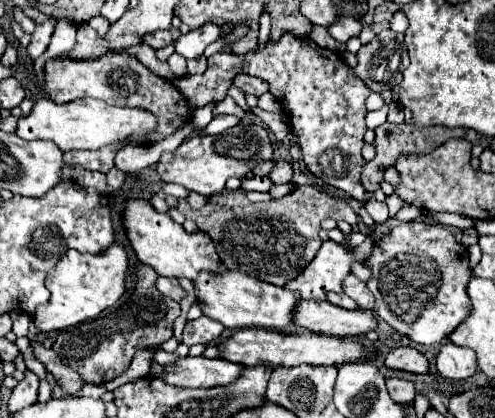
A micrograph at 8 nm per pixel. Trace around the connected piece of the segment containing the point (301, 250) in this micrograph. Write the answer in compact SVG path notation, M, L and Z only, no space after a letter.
M309 185L295 187L289 195L267 203L251 203L245 193L227 191L213 195L199 211L193 211L185 199L179 199L179 207L187 219L197 223L199 231L205 231L213 239L217 255L227 269L243 271L273 285L285 285L295 279L315 257L321 247L319 225L323 219L331 217L357 225L357 215L349 203L333 199Z

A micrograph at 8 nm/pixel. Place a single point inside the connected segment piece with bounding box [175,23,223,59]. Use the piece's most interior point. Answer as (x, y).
(193, 44)

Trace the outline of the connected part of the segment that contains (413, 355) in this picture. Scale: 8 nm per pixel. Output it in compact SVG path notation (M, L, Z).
M397 347L387 353L385 367L397 371L409 371L409 373L427 373L429 361L413 347Z

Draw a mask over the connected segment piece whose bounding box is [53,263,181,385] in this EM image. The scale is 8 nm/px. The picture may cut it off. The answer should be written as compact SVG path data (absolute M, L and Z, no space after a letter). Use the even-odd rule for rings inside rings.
M137 263L135 273L137 285L129 299L117 307L109 307L105 315L97 319L61 331L53 343L53 351L59 353L63 363L71 365L85 383L103 385L115 379L129 367L135 351L153 343L165 343L173 335L173 321L181 315L179 303L157 291L157 273L149 265Z

